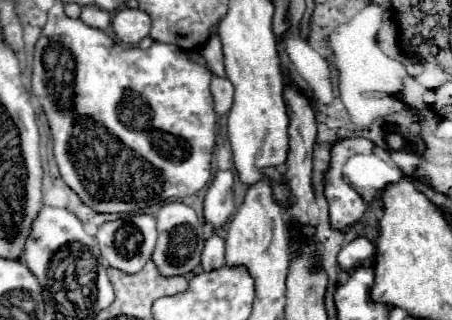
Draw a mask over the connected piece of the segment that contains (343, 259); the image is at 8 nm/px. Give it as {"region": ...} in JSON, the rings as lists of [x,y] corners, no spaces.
{"region":[[[355,237],[351,243],[347,243],[339,255],[337,255],[337,261],[339,265],[345,269],[345,271],[351,271],[355,267],[359,267],[365,259],[373,257],[375,255],[375,247],[373,243],[367,239],[367,237]]]}

